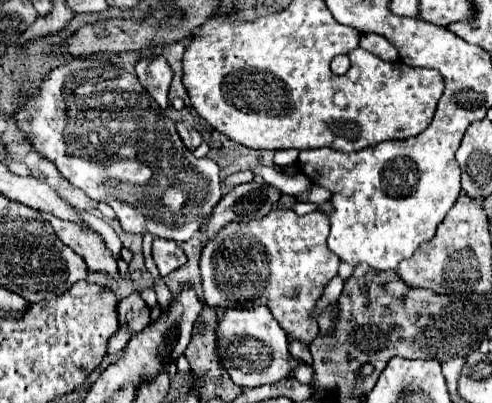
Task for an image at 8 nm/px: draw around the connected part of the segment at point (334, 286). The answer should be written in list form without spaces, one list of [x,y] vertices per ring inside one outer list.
[[[334,277],[334,279],[326,285],[324,295],[322,295],[318,307],[314,309],[314,317],[316,317],[316,319],[318,319],[318,313],[322,313],[324,305],[328,305],[328,303],[332,303],[332,301],[338,301],[338,297],[340,297],[340,293],[342,293],[342,287],[344,287],[344,279],[342,279],[342,277]]]

